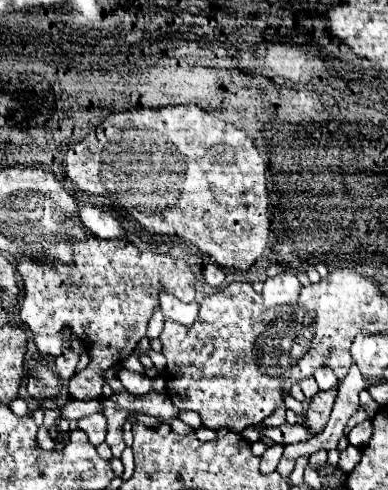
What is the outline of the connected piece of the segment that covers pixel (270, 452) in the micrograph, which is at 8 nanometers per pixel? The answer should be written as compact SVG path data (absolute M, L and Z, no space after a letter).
M275 444L275 446L267 448L267 452L261 456L261 466L259 466L261 472L263 472L263 474L271 474L271 472L275 472L281 454L283 454L283 446L281 446L281 444Z

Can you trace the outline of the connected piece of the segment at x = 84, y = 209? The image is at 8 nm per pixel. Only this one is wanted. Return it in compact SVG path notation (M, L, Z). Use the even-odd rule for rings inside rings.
M77 202L75 216L79 216L83 226L99 238L125 238L121 224L109 212L103 212L93 204Z

